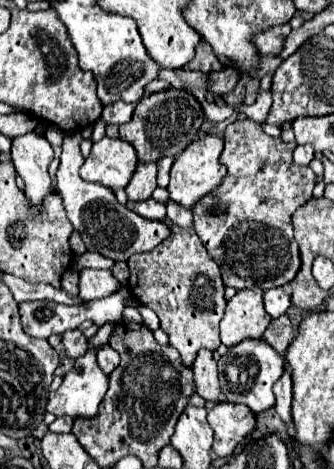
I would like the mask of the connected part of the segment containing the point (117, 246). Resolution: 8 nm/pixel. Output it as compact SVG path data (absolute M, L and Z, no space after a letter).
M80 132L64 136L60 166L56 172L56 186L58 186L58 194L64 202L68 220L80 232L86 248L96 250L102 256L108 256L116 262L128 260L136 252L150 252L152 248L156 248L164 238L170 236L170 230L164 224L146 220L146 218L134 214L132 210L128 210L126 206L118 204L118 200L114 198L110 188L82 180L78 174L80 166L84 164L84 158L80 154L80 142L82 142Z

